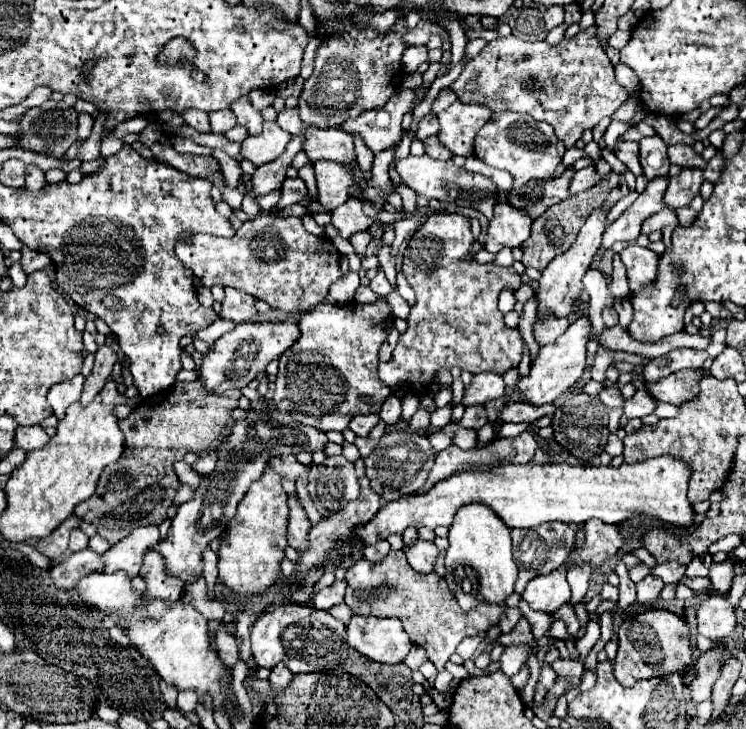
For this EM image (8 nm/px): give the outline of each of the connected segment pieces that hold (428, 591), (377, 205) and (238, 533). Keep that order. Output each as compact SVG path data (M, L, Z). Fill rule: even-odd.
M391 551L383 561L371 563L359 559L345 575L347 593L345 605L355 615L375 615L375 617L397 617L403 623L403 629L411 641L427 651L427 657L435 663L439 675L435 679L435 689L449 697L451 675L445 671L445 663L455 653L457 645L465 637L475 637L491 627L499 625L499 619L505 615L507 605L477 605L473 613L461 613L455 597L449 593L447 583L437 577L437 573L419 575L413 573L411 565L403 551Z
M397 145L387 147L379 153L375 153L375 161L373 161L373 169L371 169L371 179L367 183L367 187L363 189L363 211L369 217L375 217L377 213L381 213L387 205L387 197L391 193L395 193L393 183L389 179L389 163L393 161L393 155L397 151Z
M293 454L271 457L261 479L251 483L239 501L237 515L229 521L227 535L219 549L219 583L231 589L235 595L261 595L277 585L281 577L281 561L285 559L289 525L289 497L283 491L281 477L296 481L308 469Z

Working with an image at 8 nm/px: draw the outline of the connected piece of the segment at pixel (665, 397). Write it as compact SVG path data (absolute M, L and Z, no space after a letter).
M683 369L671 373L669 377L663 377L657 383L647 383L647 393L655 401L679 405L681 401L687 401L689 397L697 395L697 381L701 373L701 369Z

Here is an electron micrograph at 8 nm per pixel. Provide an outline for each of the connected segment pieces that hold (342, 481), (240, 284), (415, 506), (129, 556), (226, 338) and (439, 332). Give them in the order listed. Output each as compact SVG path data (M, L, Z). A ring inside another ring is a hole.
M347 463L343 467L311 465L307 491L323 517L329 517L337 509L343 509L359 493L353 463Z
M261 213L255 219L245 221L241 229L235 233L235 237L231 239L219 239L213 235L195 233L189 237L189 241L191 243L187 243L187 239L177 241L175 253L183 261L183 265L193 271L193 275L199 279L203 287L209 287L209 289L215 285L235 287L289 315L307 313L309 309L317 307L321 301L325 301L329 287L341 277L341 271L339 271L341 253L325 237L315 237L307 233L301 217L277 217L277 215Z
M655 457L655 459L647 459L643 463L635 463L635 465L621 465L617 469L613 467L603 467L603 465L593 465L593 467L573 467L573 465L565 465L565 463L549 463L549 465L535 465L535 463L527 463L527 465L503 465L503 467L495 467L491 471L477 471L477 473L469 473L469 471L461 471L461 473L453 473L451 477L437 481L427 493L411 493L405 495L397 501L387 501L381 505L381 509L377 511L377 515L357 527L353 533L355 537L363 543L363 545L375 545L381 539L387 539L393 533L403 533L407 527L427 527L427 529L435 529L439 525L443 527L451 527L455 513L459 507L467 505L467 503L483 503L487 507L491 507L495 511L495 515L507 525L507 527L535 527L547 521L563 521L563 523L585 523L587 519L601 519L605 523L621 523L633 515L641 515L647 513L651 517L659 517L661 521L673 525L673 527L691 527L695 521L695 513L693 513L693 505L687 501L687 481L689 481L689 467L685 467L683 461L677 461L675 457Z
M145 525L145 527L133 529L129 537L121 539L105 553L103 573L113 573L113 571L123 569L127 571L129 577L135 577L141 569L145 553L151 547L155 547L159 539L161 539L159 525Z
M289 317L283 323L239 323L231 333L219 337L203 355L201 365L195 369L197 379L207 391L217 395L229 389L243 389L249 381L265 371L269 361L277 359L285 349L289 349L297 337L297 317Z
M451 213L451 215L431 215L431 217L425 221L425 225L423 225L421 229L417 229L415 235L411 237L411 241L407 243L407 249L405 249L405 253L403 253L403 267L401 267L401 271L403 271L405 279L409 281L411 289L415 291L417 303L411 307L411 313L409 313L409 317L407 317L407 325L409 325L409 327L407 327L407 331L399 337L399 343L397 343L397 347L395 347L395 351L393 351L393 357L391 357L387 363L379 363L379 377L381 377L381 381L383 381L391 391L399 389L399 385L405 387L407 391L413 391L413 389L417 389L417 391L419 391L419 389L421 389L421 391L423 391L423 389L429 389L429 383L427 383L425 379L431 379L431 383L433 383L433 379L435 379L435 375L439 373L439 369L459 367L461 371L469 371L471 375L479 375L479 373L487 373L487 371L497 373L497 375L503 375L505 371L519 367L519 363L521 363L521 359L523 359L523 341L521 341L521 335L519 335L517 329L509 329L509 327L503 323L503 313L497 309L497 297L499 297L499 293L501 293L505 287L509 287L509 289L513 289L513 291L519 289L519 287L521 287L521 277L519 277L519 273L517 273L513 267L505 269L505 267L497 267L495 263L481 265L481 263L477 263L477 261L467 259L467 255L469 255L469 251L471 251L471 245L473 245L473 235L471 235L469 219L463 217L463 215L457 215L457 213Z

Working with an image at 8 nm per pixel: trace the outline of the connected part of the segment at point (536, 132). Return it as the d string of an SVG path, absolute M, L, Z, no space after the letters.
M499 113L493 115L477 133L473 155L483 163L509 171L513 175L513 191L525 187L533 179L553 181L555 171L561 165L561 157L557 153L557 135L553 127L543 121L533 121L533 117L523 113Z

